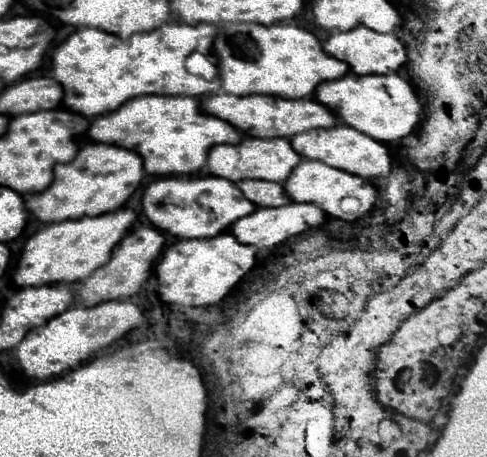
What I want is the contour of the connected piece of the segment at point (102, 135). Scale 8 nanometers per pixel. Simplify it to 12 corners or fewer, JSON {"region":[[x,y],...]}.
{"region":[[188,96],[132,98],[88,126],[142,160],[138,188],[240,142]]}

